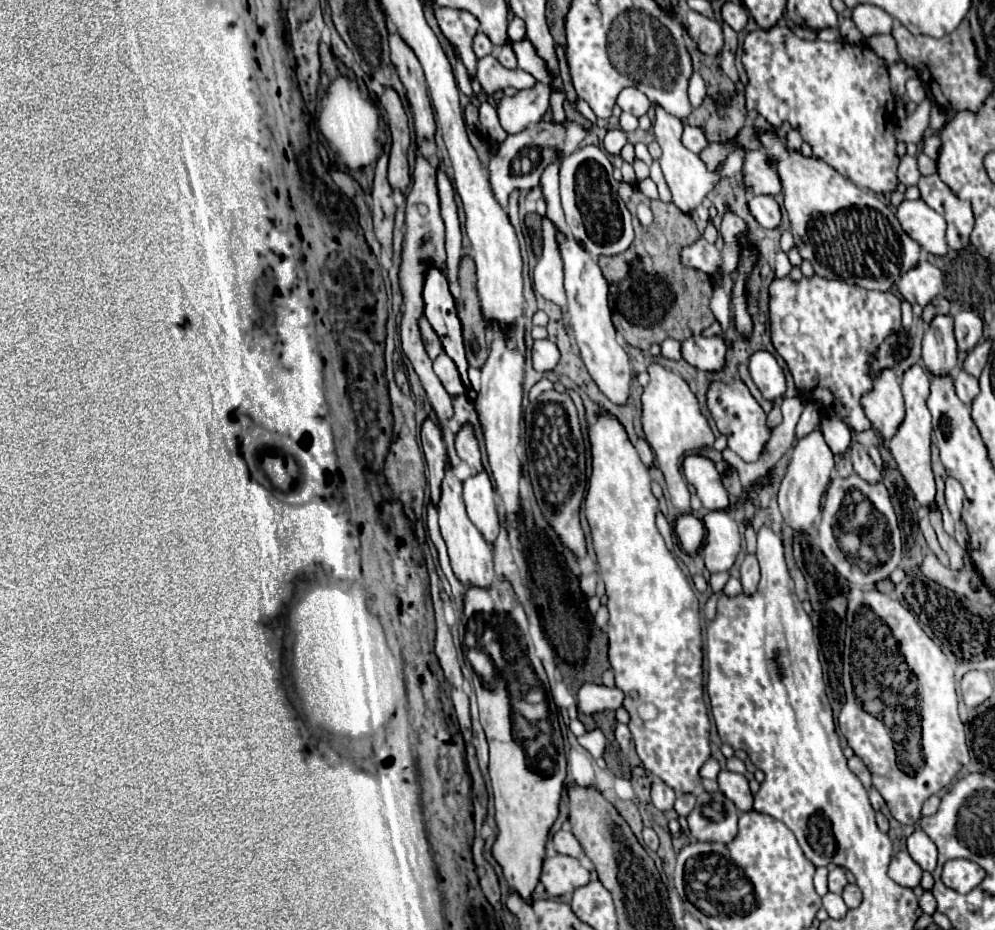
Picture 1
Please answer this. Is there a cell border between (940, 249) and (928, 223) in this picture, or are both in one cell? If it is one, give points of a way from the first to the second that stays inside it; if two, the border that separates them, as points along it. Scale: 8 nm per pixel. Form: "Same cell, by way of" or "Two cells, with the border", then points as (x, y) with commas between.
Same cell, by way of (937, 235)

